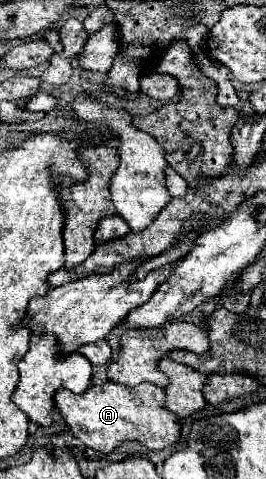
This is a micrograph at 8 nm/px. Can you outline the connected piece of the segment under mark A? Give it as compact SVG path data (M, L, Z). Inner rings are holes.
M106 382L90 386L82 394L62 388L54 394L54 404L68 430L86 446L100 452L112 452L124 440L140 440L150 450L162 450L180 438L178 416L164 408L164 390L150 382L138 384L136 388Z

